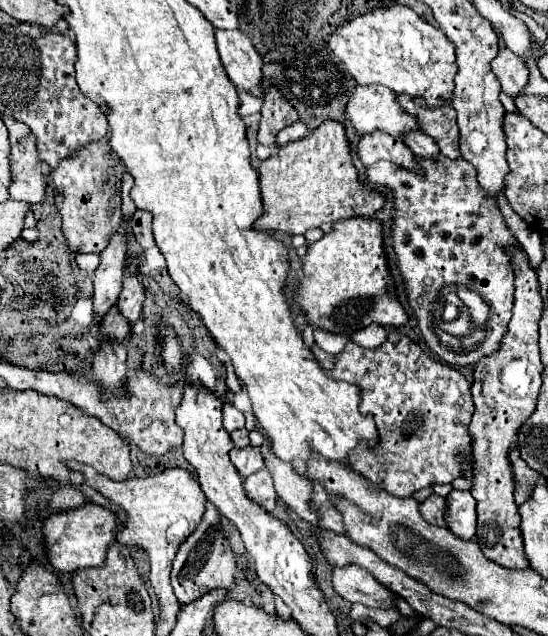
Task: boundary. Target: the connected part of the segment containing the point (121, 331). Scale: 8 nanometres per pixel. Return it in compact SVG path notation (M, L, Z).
M116 304L112 306L112 310L108 310L106 318L108 318L108 320L104 322L104 330L102 330L102 332L104 332L106 336L118 340L118 342L124 342L126 336L130 334L130 328L132 328L132 326L128 326L128 322L124 322L124 318L120 318L120 310L116 310Z

